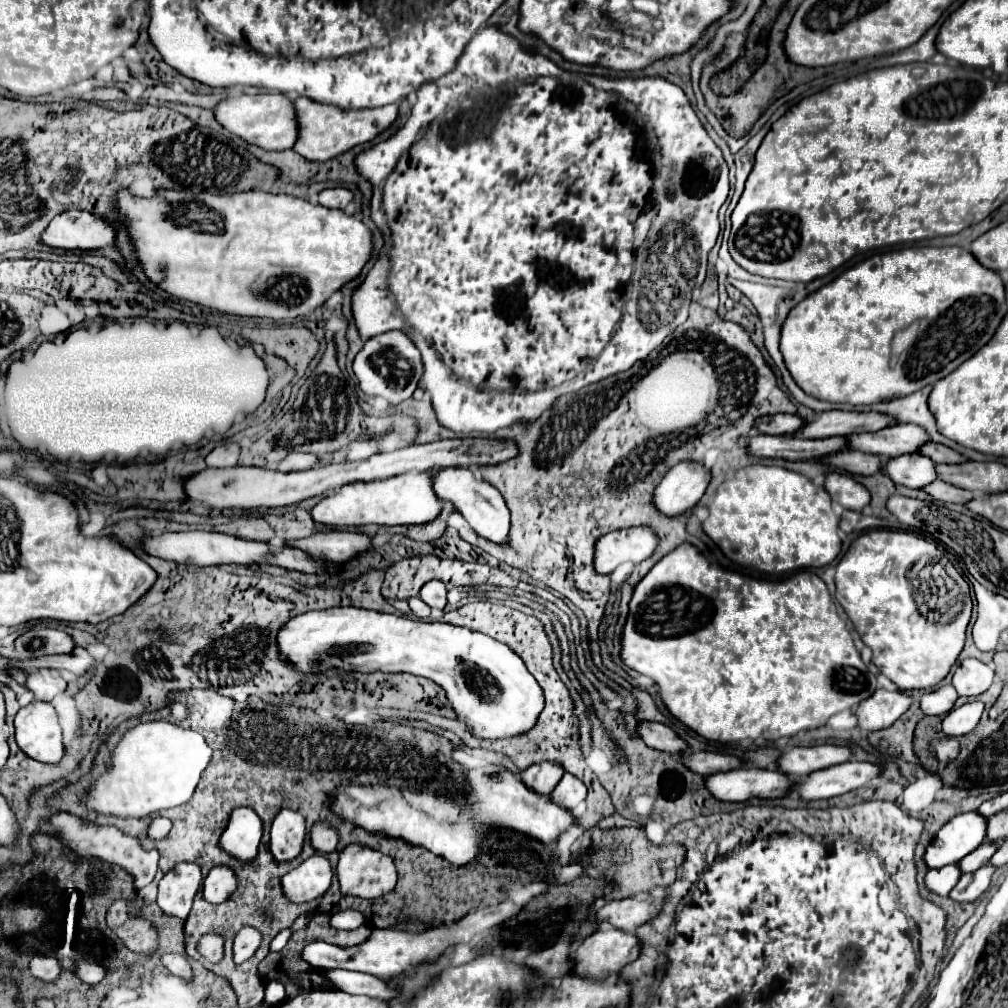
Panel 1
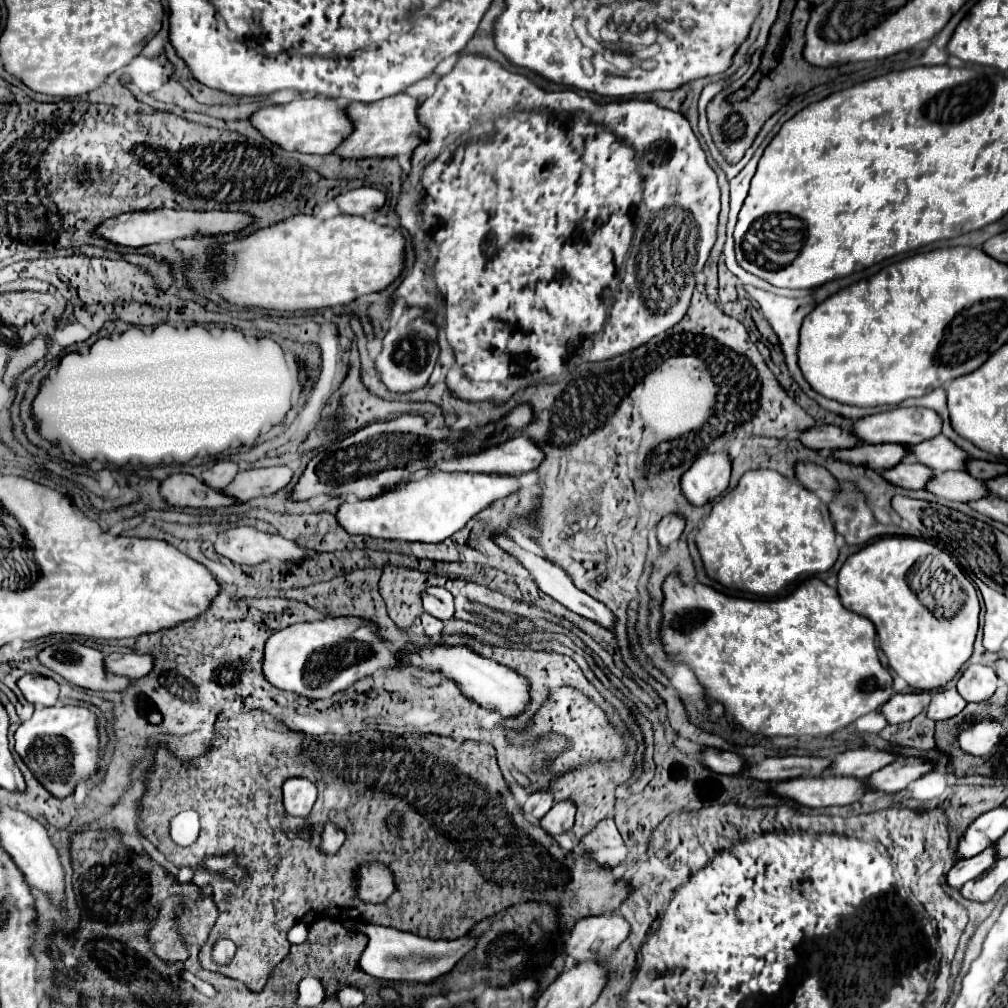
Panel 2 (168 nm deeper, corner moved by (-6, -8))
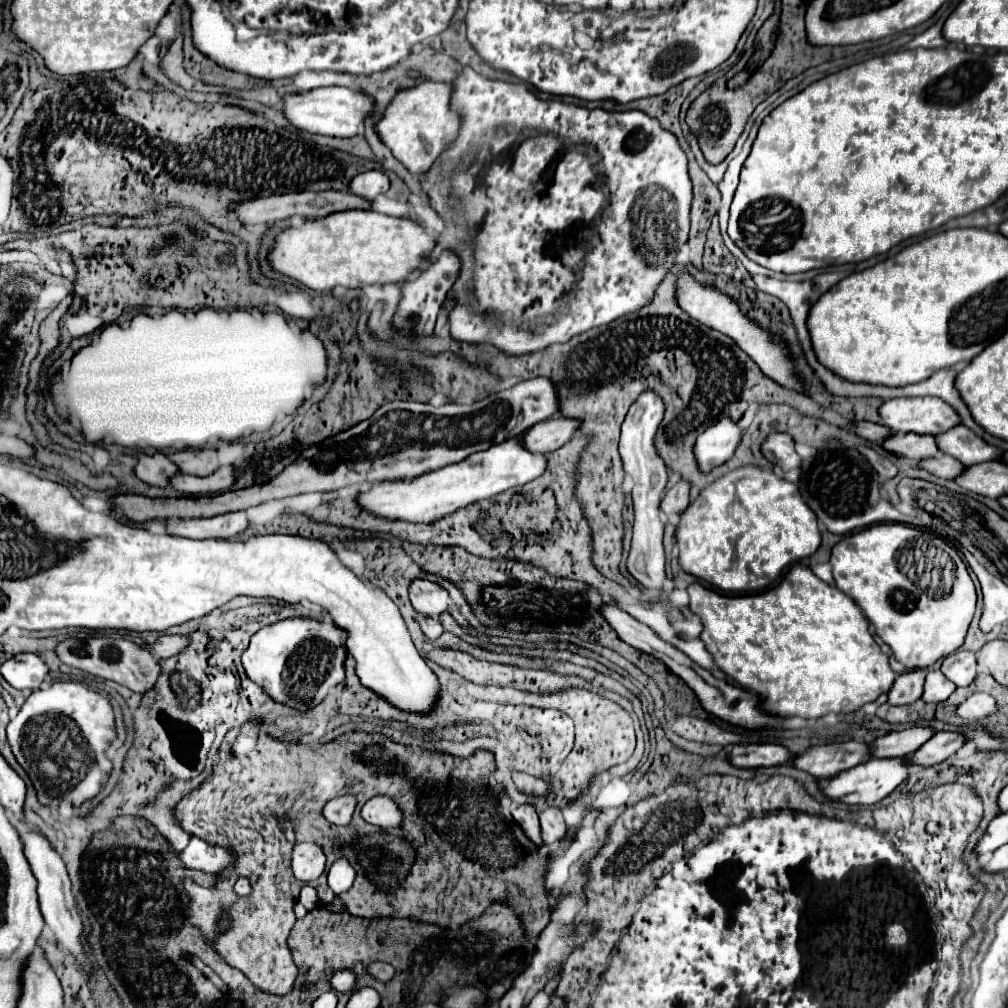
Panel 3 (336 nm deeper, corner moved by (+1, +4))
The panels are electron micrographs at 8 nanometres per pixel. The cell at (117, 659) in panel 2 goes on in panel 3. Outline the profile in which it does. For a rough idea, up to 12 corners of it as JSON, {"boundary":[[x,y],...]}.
{"boundary":[[163,635],[155,645],[157,659],[181,653],[191,639],[185,635]]}

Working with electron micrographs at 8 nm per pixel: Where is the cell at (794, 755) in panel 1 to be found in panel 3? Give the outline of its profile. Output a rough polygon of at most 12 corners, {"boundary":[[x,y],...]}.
{"boundary":[[909,727],[879,737],[875,757],[911,757],[935,735]]}

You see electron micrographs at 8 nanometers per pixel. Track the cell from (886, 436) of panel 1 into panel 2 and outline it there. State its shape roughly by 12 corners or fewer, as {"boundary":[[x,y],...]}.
{"boundary":[[944,435],[906,445],[932,471],[964,469],[966,453]]}

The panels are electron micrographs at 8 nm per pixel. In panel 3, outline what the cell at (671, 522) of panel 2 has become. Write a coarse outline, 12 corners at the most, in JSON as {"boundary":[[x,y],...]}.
{"boundary":[[679,479],[665,491],[661,509],[665,515],[681,513],[689,505],[691,483]]}

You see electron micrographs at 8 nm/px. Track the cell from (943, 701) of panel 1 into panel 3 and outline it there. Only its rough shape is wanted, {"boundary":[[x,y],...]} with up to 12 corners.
{"boundary":[[929,669],[925,703],[945,701],[955,685],[941,671]]}

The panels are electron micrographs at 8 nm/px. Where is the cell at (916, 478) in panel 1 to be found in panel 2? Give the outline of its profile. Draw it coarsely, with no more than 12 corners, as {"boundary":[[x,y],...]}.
{"boundary":[[964,471],[934,473],[926,491],[950,501],[986,497]]}

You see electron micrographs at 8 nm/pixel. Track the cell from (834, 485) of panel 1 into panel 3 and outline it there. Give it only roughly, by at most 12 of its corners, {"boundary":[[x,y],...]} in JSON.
{"boundary":[[787,433],[767,435],[761,451],[783,471],[801,459]]}

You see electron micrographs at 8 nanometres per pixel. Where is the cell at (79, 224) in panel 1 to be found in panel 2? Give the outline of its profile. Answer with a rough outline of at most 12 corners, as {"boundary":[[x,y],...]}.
{"boundary":[[174,209],[122,213],[94,235],[144,247],[200,233],[244,229],[240,213]]}

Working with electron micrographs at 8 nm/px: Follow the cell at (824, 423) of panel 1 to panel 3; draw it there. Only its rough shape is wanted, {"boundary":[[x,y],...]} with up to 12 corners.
{"boundary":[[937,397],[881,405],[893,433],[939,435],[961,423]]}

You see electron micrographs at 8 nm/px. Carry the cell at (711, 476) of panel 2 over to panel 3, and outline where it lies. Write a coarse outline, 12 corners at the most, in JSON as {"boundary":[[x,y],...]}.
{"boundary":[[723,417],[697,437],[699,467],[707,473],[731,459],[743,431]]}

